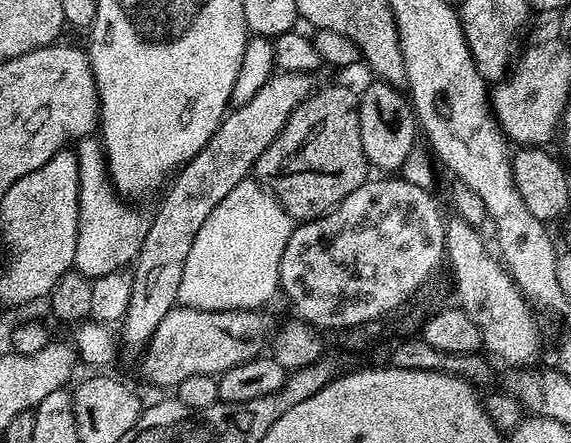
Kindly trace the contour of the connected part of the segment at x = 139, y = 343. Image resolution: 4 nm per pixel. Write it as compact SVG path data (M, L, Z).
M278 72L271 75L270 80L264 82L264 86L260 86L260 90L256 90L256 94L252 94L250 100L241 101L237 105L238 109L235 107L227 111L216 134L208 138L204 150L200 150L196 158L192 158L183 168L179 168L173 179L169 181L165 189L166 197L163 198L158 213L149 217L148 234L140 246L137 260L132 265L131 298L127 312L120 321L120 340L125 347L127 344L130 348L138 348L137 350L145 349L152 334L156 334L156 326L164 322L164 314L168 314L168 310L172 310L178 304L184 262L188 262L188 250L192 250L192 242L196 242L196 234L200 234L200 226L204 226L208 214L212 214L212 210L220 206L221 200L253 173L254 164L260 158L260 154L264 154L264 150L268 150L268 146L278 137L280 130L284 130L296 106L303 104L312 93L318 91L320 87L318 78L312 72Z

